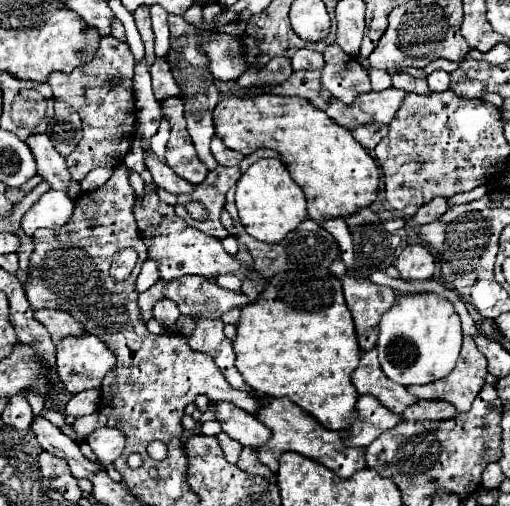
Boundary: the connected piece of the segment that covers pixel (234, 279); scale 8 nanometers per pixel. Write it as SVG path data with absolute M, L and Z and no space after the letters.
M222 274L216 278L216 282L222 288L230 288L230 290L240 290L240 286L242 286L242 278L238 274Z

